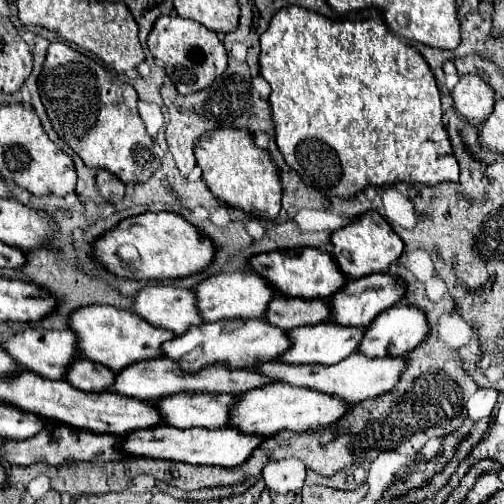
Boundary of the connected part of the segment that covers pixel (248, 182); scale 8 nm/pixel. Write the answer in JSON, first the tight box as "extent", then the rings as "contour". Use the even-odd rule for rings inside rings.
{"extent":[194,128,282,220],"contour":[[[216,128],[196,142],[194,154],[202,168],[204,182],[218,200],[264,220],[274,220],[278,216],[282,198],[278,168],[272,162],[270,152],[254,144],[254,136],[248,130]]]}

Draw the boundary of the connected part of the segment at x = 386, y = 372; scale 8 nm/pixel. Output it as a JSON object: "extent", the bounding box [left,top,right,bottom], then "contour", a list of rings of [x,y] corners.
{"extent":[264,354,408,404],"contour":[[[352,354],[344,362],[332,366],[294,366],[282,362],[266,362],[264,372],[272,374],[272,378],[294,384],[294,386],[312,386],[316,390],[328,390],[328,394],[340,394],[346,402],[358,404],[368,398],[382,396],[396,388],[400,374],[408,362],[408,356],[386,356],[386,358],[368,358],[364,354]]]}

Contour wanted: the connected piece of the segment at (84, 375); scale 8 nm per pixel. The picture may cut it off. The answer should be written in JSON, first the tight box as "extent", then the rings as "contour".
{"extent":[66,358,116,392],"contour":[[[82,358],[70,366],[66,380],[84,392],[108,392],[114,386],[116,374],[98,362]]]}

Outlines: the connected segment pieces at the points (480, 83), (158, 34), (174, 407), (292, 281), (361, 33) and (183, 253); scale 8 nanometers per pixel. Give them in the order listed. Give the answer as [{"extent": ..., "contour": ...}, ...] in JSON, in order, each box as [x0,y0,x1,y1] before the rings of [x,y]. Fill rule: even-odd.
[{"extent":[452,74,494,122],"contour":[[[476,74],[460,76],[460,82],[452,90],[456,112],[470,120],[484,122],[494,110],[494,88]]]},{"extent":[148,16,226,94],"contour":[[[160,16],[148,34],[148,48],[154,58],[164,66],[168,78],[176,84],[180,94],[194,94],[210,86],[216,74],[226,70],[226,48],[222,46],[218,34],[206,26],[184,20],[180,16]]]},{"extent":[160,394,236,428],"contour":[[[174,394],[172,398],[162,398],[160,408],[168,426],[224,428],[236,402],[236,394]]]},{"extent":[250,248,348,298],"contour":[[[296,248],[296,250],[274,250],[268,254],[258,254],[250,260],[254,272],[264,276],[274,288],[284,296],[298,296],[298,298],[330,298],[334,296],[346,282],[348,276],[338,268],[336,260],[318,248]]]},{"extent":[260,6,460,198],"contour":[[[286,6],[284,10],[276,12],[276,18],[272,18],[268,30],[260,36],[260,74],[270,82],[272,94],[270,94],[270,106],[272,106],[272,122],[274,122],[274,134],[276,144],[286,160],[288,166],[292,166],[300,178],[322,192],[324,196],[338,196],[338,198],[354,198],[358,192],[362,192],[368,186],[392,186],[396,182],[420,182],[420,184],[440,184],[440,182],[456,182],[460,176],[460,166],[456,156],[452,154],[452,144],[448,138],[448,132],[442,122],[442,108],[440,108],[440,90],[436,86],[436,78],[428,66],[428,62],[422,58],[422,54],[404,44],[398,36],[394,36],[384,16],[378,8],[360,10],[358,16],[344,22],[332,22],[322,14],[316,14],[312,10],[300,8],[300,6]]]},{"extent":[94,212,216,280],"contour":[[[146,212],[146,214],[122,220],[112,232],[104,234],[96,242],[94,256],[118,276],[134,278],[134,280],[166,280],[166,278],[186,278],[206,270],[216,256],[216,244],[210,240],[208,234],[192,226],[180,214]],[[124,244],[132,244],[140,250],[140,260],[132,262],[132,268],[116,252]]]}]

